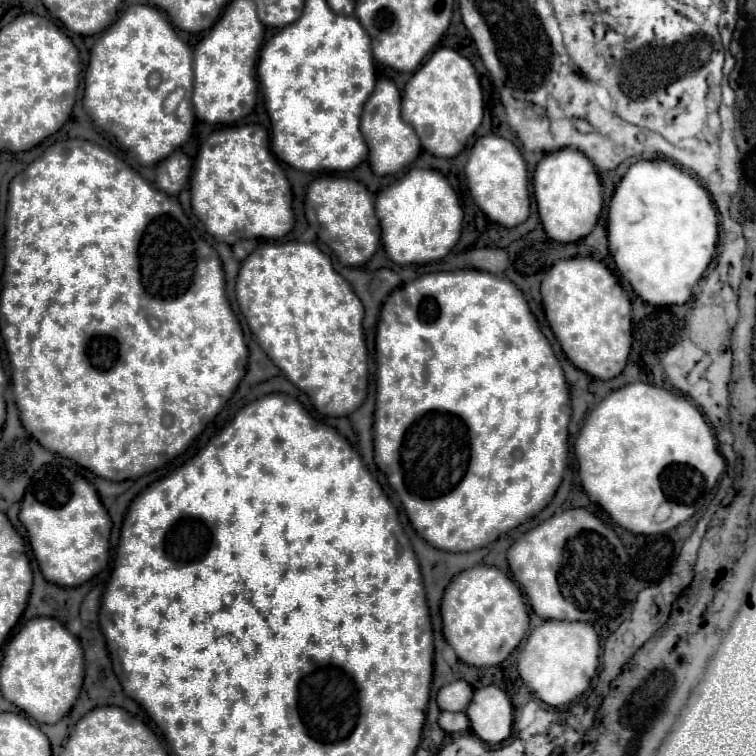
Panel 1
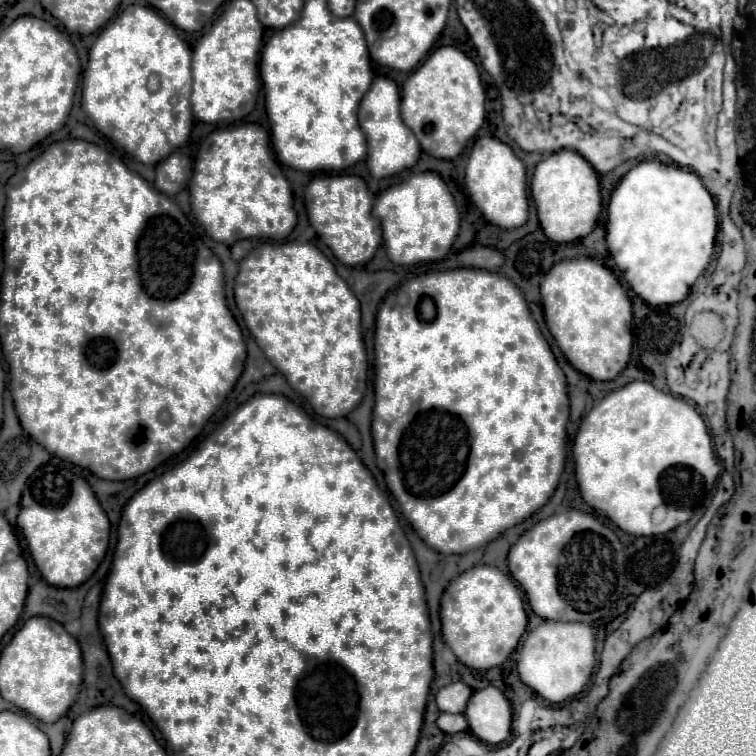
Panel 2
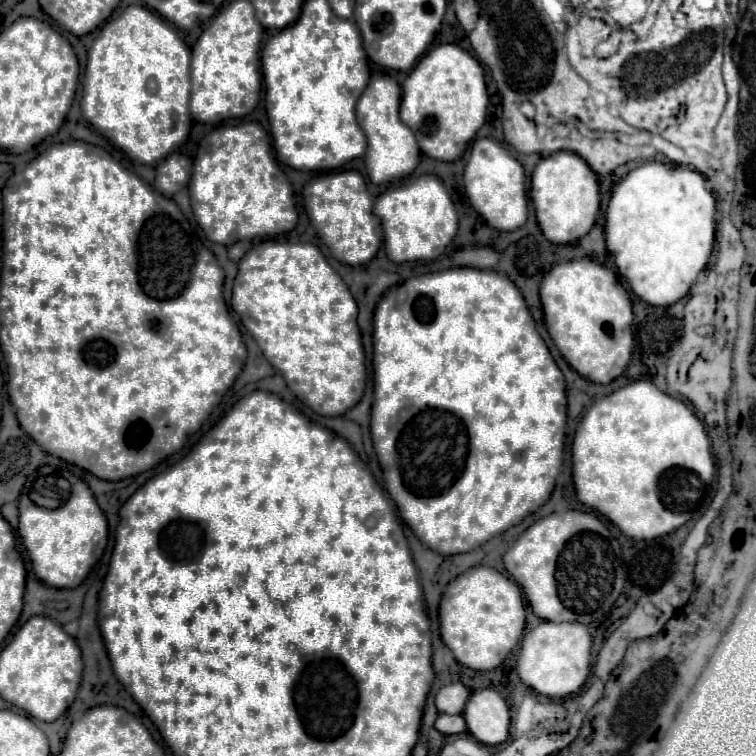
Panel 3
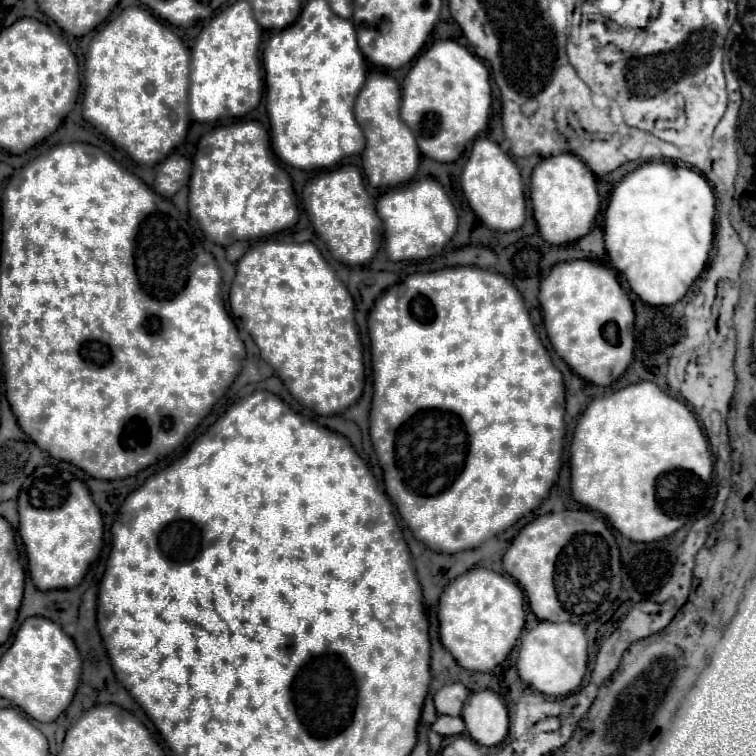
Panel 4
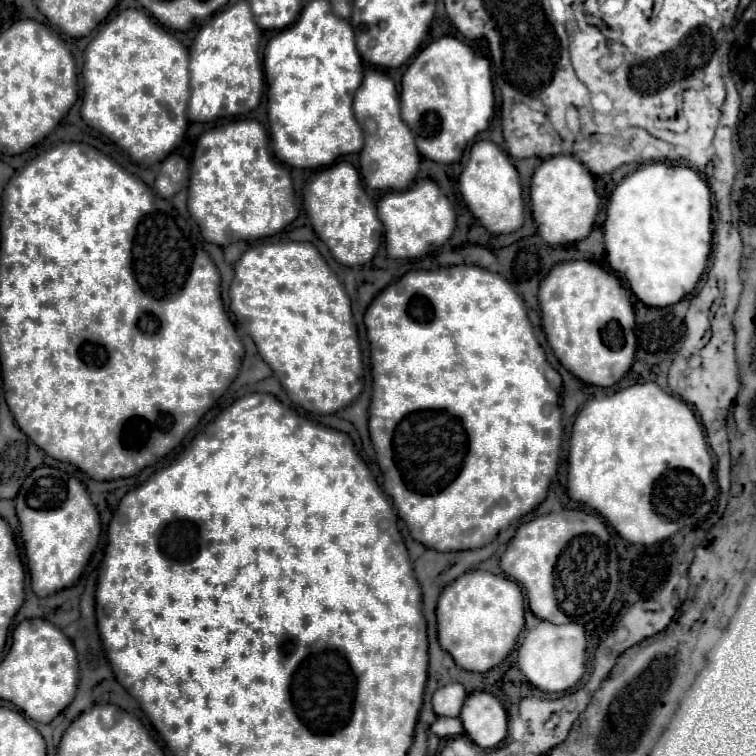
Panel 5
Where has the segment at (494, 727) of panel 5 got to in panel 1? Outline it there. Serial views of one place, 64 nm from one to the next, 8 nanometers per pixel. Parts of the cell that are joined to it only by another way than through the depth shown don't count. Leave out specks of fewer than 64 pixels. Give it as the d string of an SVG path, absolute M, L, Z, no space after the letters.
M486 686L486 688L476 690L472 702L468 704L466 716L470 718L472 732L489 745L499 745L512 732L512 702L510 702L508 694L502 692L498 686Z

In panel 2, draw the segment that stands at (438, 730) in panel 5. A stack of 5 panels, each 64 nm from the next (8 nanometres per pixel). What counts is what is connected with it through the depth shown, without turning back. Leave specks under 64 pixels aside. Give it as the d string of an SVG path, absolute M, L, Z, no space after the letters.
M440 714L436 724L446 734L458 734L458 732L468 730L468 722L466 722L466 718L462 714Z

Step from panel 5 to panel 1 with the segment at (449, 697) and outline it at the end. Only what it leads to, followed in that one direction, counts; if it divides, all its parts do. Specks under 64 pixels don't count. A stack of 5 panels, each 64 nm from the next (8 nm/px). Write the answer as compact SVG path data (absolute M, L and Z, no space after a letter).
M458 680L442 686L436 700L440 710L444 712L464 712L470 698L472 698L472 686L466 684L464 680Z

